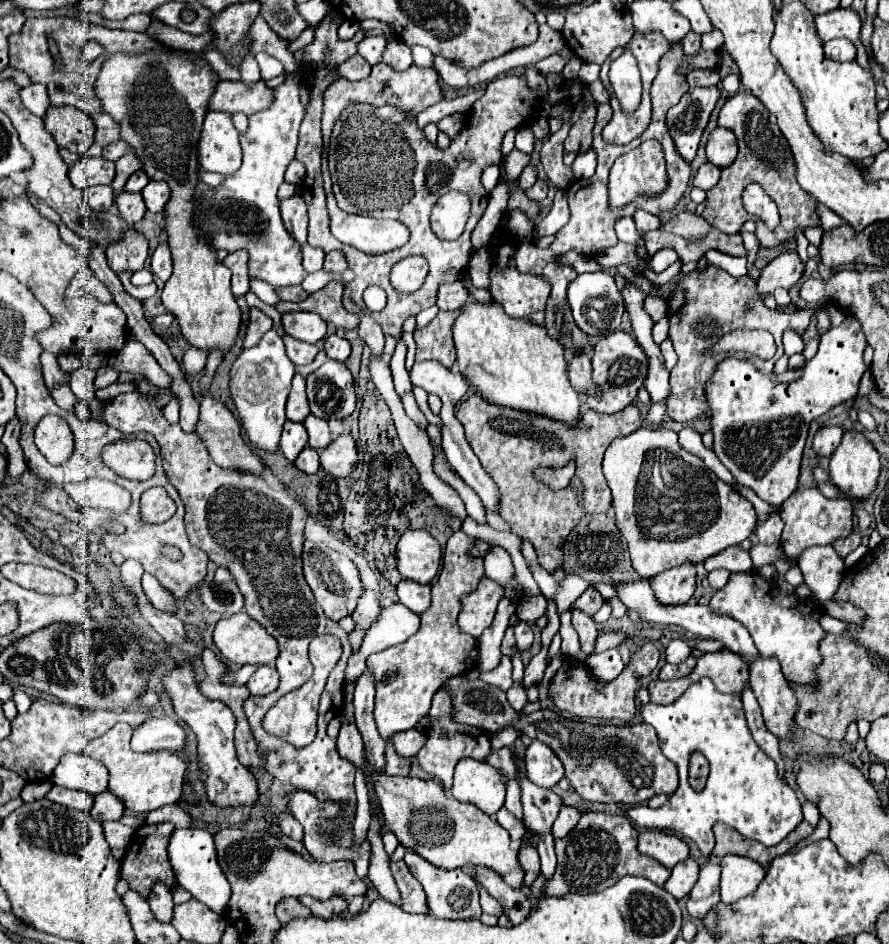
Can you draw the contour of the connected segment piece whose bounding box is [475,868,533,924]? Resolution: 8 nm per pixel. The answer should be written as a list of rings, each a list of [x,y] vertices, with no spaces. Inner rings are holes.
[[[475,868],[475,880],[487,888],[487,892],[499,900],[505,916],[513,924],[521,924],[533,910],[533,900],[523,894],[521,888],[511,888],[505,880],[491,868]]]

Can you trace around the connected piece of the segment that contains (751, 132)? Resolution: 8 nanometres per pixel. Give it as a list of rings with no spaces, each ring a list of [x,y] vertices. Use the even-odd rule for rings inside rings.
[[[741,90],[723,104],[723,108],[719,112],[719,126],[725,126],[735,132],[735,136],[739,140],[739,154],[731,166],[721,170],[721,178],[719,178],[717,186],[713,186],[707,192],[707,208],[703,210],[701,216],[711,226],[719,228],[721,232],[737,234],[739,232],[737,222],[745,222],[745,208],[741,202],[741,192],[745,190],[747,184],[755,182],[767,192],[767,196],[771,196],[771,200],[779,208],[779,216],[781,216],[781,224],[779,224],[779,228],[773,230],[773,234],[757,234],[759,242],[763,244],[763,248],[773,248],[787,240],[795,242],[795,238],[793,238],[795,226],[805,228],[809,224],[819,222],[819,216],[815,212],[817,200],[813,196],[809,196],[803,188],[799,188],[799,184],[795,180],[795,166],[793,166],[795,160],[791,160],[791,150],[787,148],[787,140],[783,140],[783,134],[779,132],[777,124],[769,122],[767,108],[749,90]]]

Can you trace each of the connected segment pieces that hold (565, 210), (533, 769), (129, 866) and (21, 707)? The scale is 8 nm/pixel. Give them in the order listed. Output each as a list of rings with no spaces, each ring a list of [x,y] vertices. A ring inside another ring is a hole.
[[[559,190],[559,192],[555,194],[551,212],[549,212],[543,220],[539,220],[539,222],[535,224],[533,236],[543,238],[543,236],[553,236],[553,234],[557,234],[557,232],[569,222],[569,216],[571,216],[571,212],[569,212],[567,196],[565,196],[565,192]]]
[[[539,740],[527,746],[525,764],[529,780],[541,788],[553,788],[563,778],[563,764],[557,760],[555,752]]]
[[[165,822],[165,824],[143,824],[141,828],[137,828],[131,836],[131,842],[125,850],[125,858],[121,862],[121,878],[129,882],[129,888],[139,892],[143,898],[147,898],[151,894],[151,888],[161,882],[165,884],[167,888],[173,888],[177,884],[175,880],[175,874],[173,874],[173,868],[169,864],[169,856],[167,856],[167,844],[169,844],[169,838],[173,834],[173,824],[171,822]]]
[[[18,687],[13,688],[13,693],[13,701],[15,702],[17,712],[19,714],[27,712],[32,704],[30,697]]]

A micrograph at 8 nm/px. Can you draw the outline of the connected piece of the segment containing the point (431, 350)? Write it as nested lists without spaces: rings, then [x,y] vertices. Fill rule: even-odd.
[[[459,310],[439,312],[431,324],[413,332],[417,342],[417,362],[437,360],[447,368],[455,364],[455,344],[451,340],[451,324],[455,322],[455,316],[459,316]]]

